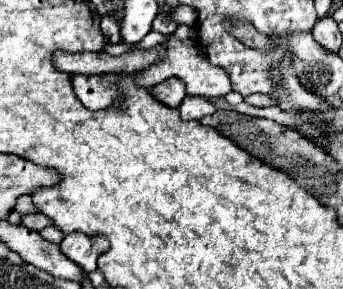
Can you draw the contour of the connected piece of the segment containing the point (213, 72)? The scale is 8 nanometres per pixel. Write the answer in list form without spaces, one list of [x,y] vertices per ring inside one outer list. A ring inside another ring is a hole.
[[[170,35],[170,39],[166,41],[166,47],[168,47],[168,53],[164,59],[160,59],[158,63],[146,67],[144,71],[140,71],[136,75],[136,83],[142,85],[142,87],[154,87],[158,83],[162,83],[164,79],[168,77],[180,77],[184,83],[186,83],[186,93],[188,95],[200,95],[200,97],[224,97],[232,91],[232,83],[228,79],[228,73],[224,73],[222,67],[216,67],[212,63],[208,63],[206,55],[204,55],[204,49],[200,49],[194,41],[178,41],[174,35]]]

